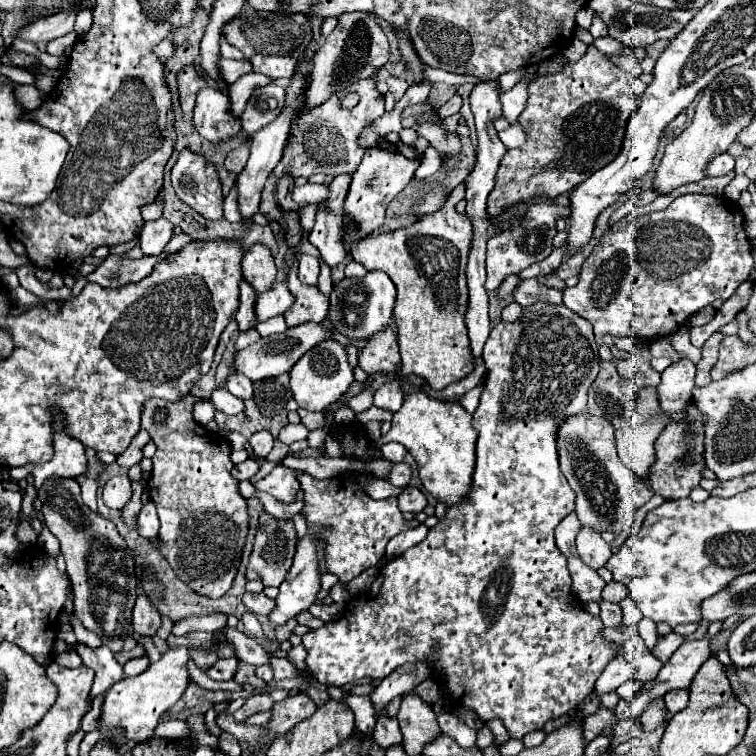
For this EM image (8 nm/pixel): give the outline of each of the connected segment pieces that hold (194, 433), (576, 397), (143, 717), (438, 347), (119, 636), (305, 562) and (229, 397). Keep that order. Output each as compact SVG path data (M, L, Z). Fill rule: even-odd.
M191 392L183 396L179 402L163 402L163 398L149 398L141 412L141 428L149 432L151 440L157 446L151 470L151 480L147 484L149 496L157 506L157 514L161 520L159 530L159 552L167 558L169 566L175 574L197 594L207 598L221 598L233 584L237 574L241 552L245 546L245 536L249 530L249 516L247 516L247 502L237 492L237 480L231 476L231 446L225 436L207 430L205 426L197 424L193 418L193 406L201 398L193 396ZM155 408L167 408L169 418L163 424L153 422Z
M535 302L527 308L523 308L523 314L519 320L499 322L493 326L493 330L485 342L483 354L481 354L485 368L487 368L487 378L483 384L479 408L473 414L473 428L479 432L479 438L477 438L477 466L475 466L475 474L473 474L471 492L461 504L451 506L447 510L445 520L441 520L437 526L433 526L423 542L411 546L407 552L403 552L401 556L393 558L387 566L383 566L379 576L375 578L373 586L369 590L365 590L359 598L353 598L347 604L343 616L339 616L333 622L327 622L321 628L311 630L309 634L303 636L303 646L309 652L305 662L309 664L309 670L313 672L317 682L321 682L325 686L327 684L347 686L347 684L351 684L351 680L359 680L365 676L379 680L379 678L389 676L395 668L399 668L405 662L429 660L431 666L435 668L437 676L441 678L441 684L443 684L447 696L455 696L455 702L459 702L459 698L461 698L461 706L475 710L483 722L491 720L491 718L501 718L511 738L523 738L525 734L529 734L533 730L541 730L547 720L561 718L565 714L575 712L579 702L583 702L583 698L593 690L593 684L599 678L599 674L603 672L603 668L607 666L607 662L617 654L617 650L611 644L607 644L599 634L603 628L601 618L591 616L579 604L579 600L571 594L571 576L567 570L567 558L563 558L563 554L555 546L555 536L553 536L555 526L567 514L571 514L575 510L575 492L571 490L567 478L559 470L559 452L557 452L555 434L557 434L559 424L563 420L585 412L587 390L591 388L591 382L595 382L595 378L599 374L597 350L599 350L599 346L593 338L591 324L585 318L577 316L567 306L555 306L549 302Z
M173 648L161 656L161 660L153 662L143 674L135 678L123 678L117 684L113 684L103 700L101 718L99 718L99 730L103 734L109 732L125 732L127 740L149 740L153 736L155 726L159 724L159 718L163 712L167 712L185 692L189 684L187 676L187 664L189 652L187 648Z
M459 184L443 204L443 210L425 214L415 224L389 232L367 236L351 244L349 254L367 270L383 270L397 286L395 324L399 332L399 348L403 358L403 374L423 378L433 390L443 390L451 382L459 382L475 368L469 348L465 312L467 294L467 258L471 252L473 226L467 214L459 214L455 204L463 198L465 186Z
M45 480L37 496L43 500L41 510L45 524L57 536L67 562L67 574L73 582L73 614L87 630L97 632L109 650L121 650L123 640L129 636L131 612L139 582L135 560L127 548L127 542L121 538L111 520L83 504L81 488L75 480Z
M309 528L307 534L297 544L293 566L287 572L283 584L279 586L279 596L275 600L277 602L275 604L275 610L271 610L271 614L269 614L269 620L275 626L285 624L287 620L295 618L299 612L307 610L317 600L317 594L321 592L321 570L319 570L319 558L317 558L317 544L319 544L319 530Z
M215 388L213 394L209 396L209 400L215 406L215 410L221 410L225 414L239 414L245 410L243 400L235 398L229 390L223 390L223 388Z

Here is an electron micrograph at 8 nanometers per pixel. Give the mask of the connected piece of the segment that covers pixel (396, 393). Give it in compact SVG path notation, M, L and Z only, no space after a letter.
M393 382L393 384L385 384L383 390L379 390L375 394L375 406L387 410L387 412L397 412L403 404L403 384Z

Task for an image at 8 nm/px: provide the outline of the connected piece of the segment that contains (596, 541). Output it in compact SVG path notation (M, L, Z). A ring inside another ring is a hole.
M581 528L579 536L577 536L577 552L579 552L581 560L593 570L603 568L605 562L613 554L611 546L593 528Z

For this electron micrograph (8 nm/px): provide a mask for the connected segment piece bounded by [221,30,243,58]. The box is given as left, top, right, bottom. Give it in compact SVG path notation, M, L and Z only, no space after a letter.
M221 30L221 56L223 56L223 58L243 58L243 52L241 52L241 50L237 50L237 48L231 46L231 44L227 44L223 30Z

